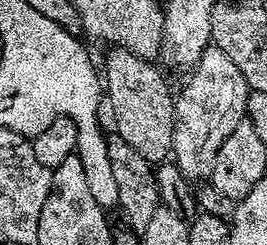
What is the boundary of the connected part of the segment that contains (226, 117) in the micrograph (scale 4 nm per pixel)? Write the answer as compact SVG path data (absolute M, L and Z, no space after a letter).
M213 47L206 48L196 65L189 70L190 78L182 90L177 90L174 99L174 147L173 164L188 179L194 177L209 178L212 163L216 163L216 151L236 123L247 120L246 104L251 95L251 88L246 84L240 67L224 55L224 51Z

